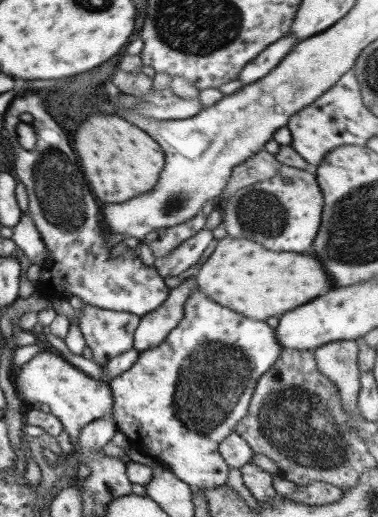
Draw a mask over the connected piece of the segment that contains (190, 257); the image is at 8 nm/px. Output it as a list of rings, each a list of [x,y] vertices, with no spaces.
[[[201,229],[197,234],[191,235],[179,246],[175,247],[167,256],[156,258],[154,268],[159,276],[177,276],[189,266],[195,264],[199,256],[212,240],[212,231],[210,229]]]

